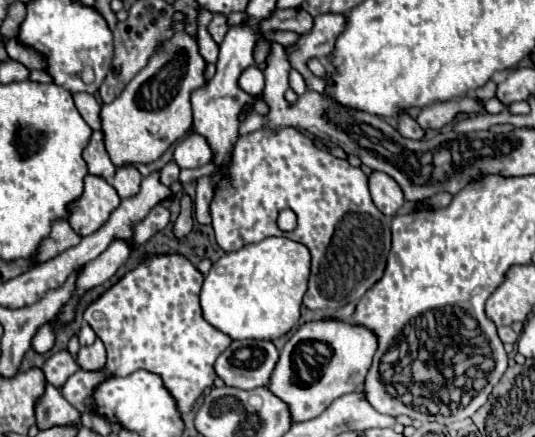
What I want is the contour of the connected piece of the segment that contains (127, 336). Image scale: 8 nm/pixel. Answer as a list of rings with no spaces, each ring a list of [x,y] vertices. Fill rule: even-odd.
[[[150,254],[134,270],[126,272],[114,286],[110,286],[102,296],[90,302],[88,308],[84,310],[84,320],[92,326],[96,336],[106,346],[104,368],[102,370],[84,370],[84,368],[78,370],[62,386],[62,396],[76,410],[94,412],[96,410],[94,392],[104,380],[112,376],[130,376],[136,370],[146,370],[162,378],[164,388],[176,400],[176,408],[180,414],[190,412],[198,396],[204,392],[204,388],[214,384],[214,378],[216,378],[214,362],[232,342],[228,334],[220,332],[218,328],[214,328],[212,324],[204,320],[202,308],[198,302],[202,282],[204,282],[202,272],[182,254]]]

